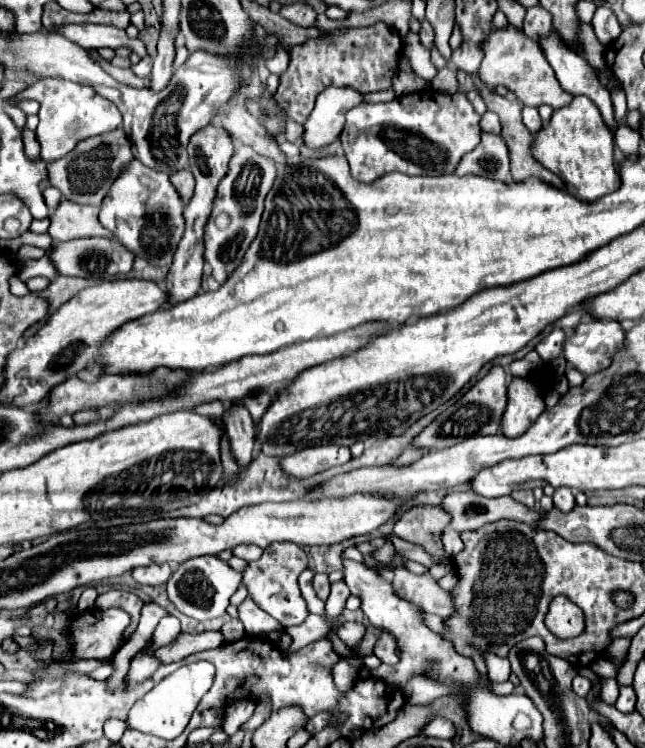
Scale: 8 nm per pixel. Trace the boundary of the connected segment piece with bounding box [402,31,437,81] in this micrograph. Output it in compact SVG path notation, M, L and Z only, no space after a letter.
M409 31L402 37L403 52L409 58L416 75L425 81L431 81L437 69L431 63L431 51L420 43L418 33Z

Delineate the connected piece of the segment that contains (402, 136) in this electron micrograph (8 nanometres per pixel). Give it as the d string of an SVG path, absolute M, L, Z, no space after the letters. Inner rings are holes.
M421 91L415 95L393 99L389 103L361 103L353 107L347 113L347 123L339 139L343 143L343 151L351 165L353 177L365 183L373 183L393 171L403 173L403 175L449 175L455 171L461 157L477 147L479 133L481 133L479 119L481 115L475 113L475 109L471 107L471 103L467 101L463 93L447 95L447 93L437 93L437 91ZM351 125L359 129L357 141L353 145L347 143L347 129Z

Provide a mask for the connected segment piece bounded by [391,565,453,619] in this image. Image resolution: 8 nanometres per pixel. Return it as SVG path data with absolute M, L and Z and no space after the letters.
M397 565L393 569L391 585L401 599L425 609L427 613L435 613L441 619L453 613L453 601L449 597L449 591L441 589L437 581L429 575L429 571L415 575L403 565Z

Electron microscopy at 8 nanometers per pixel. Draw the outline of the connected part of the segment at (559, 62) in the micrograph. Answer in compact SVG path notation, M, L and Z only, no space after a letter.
M553 33L545 39L539 39L543 53L547 61L553 65L553 71L557 75L557 81L567 93L573 95L585 95L589 97L601 111L603 121L615 131L615 117L613 117L613 105L609 97L609 89L599 81L597 73L581 61L581 55L569 53L563 49L561 41L553 37Z

